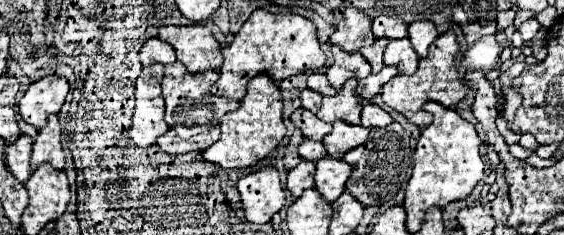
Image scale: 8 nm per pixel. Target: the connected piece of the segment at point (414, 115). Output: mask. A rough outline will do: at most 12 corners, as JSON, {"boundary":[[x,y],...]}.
{"boundary":[[453,30],[437,36],[415,74],[381,88],[387,106],[425,128],[427,100],[455,106],[459,82]]}

